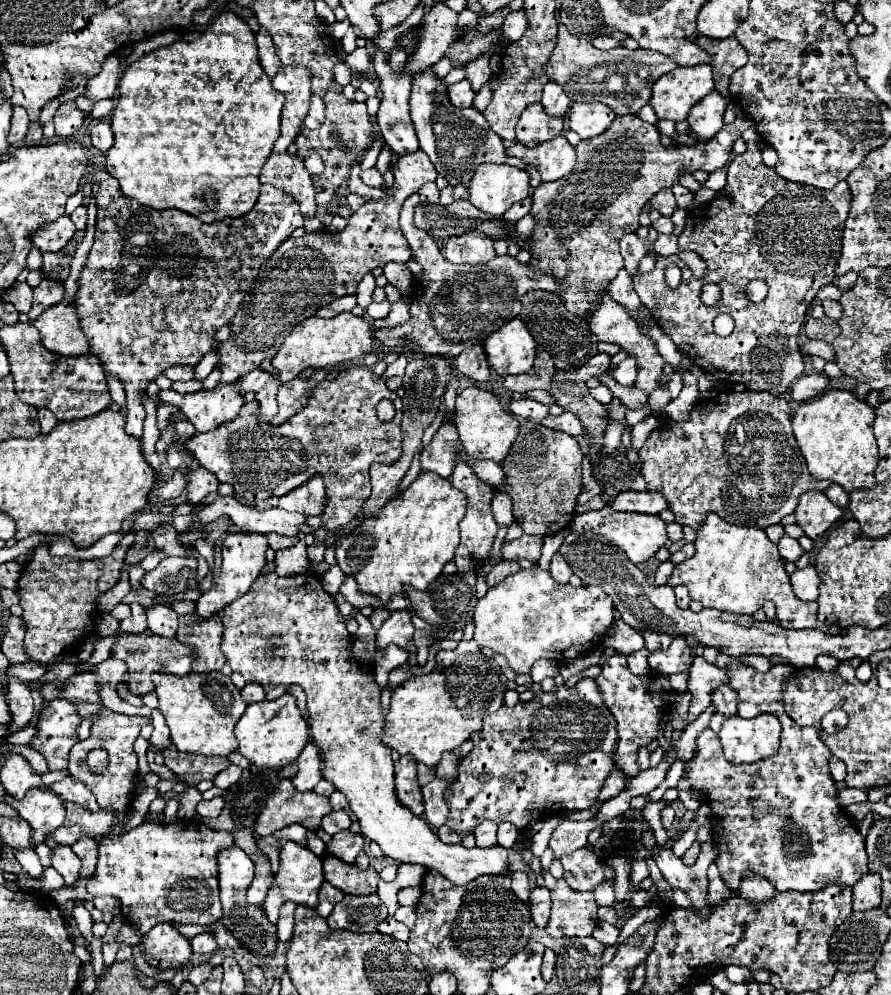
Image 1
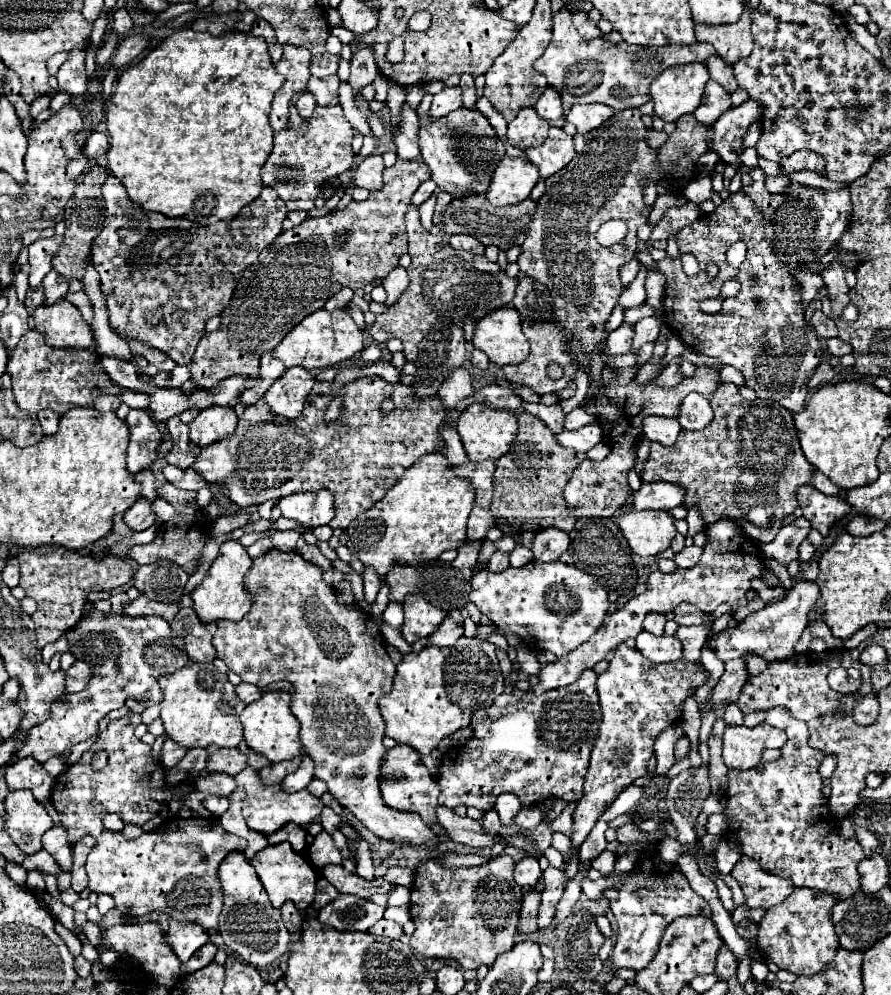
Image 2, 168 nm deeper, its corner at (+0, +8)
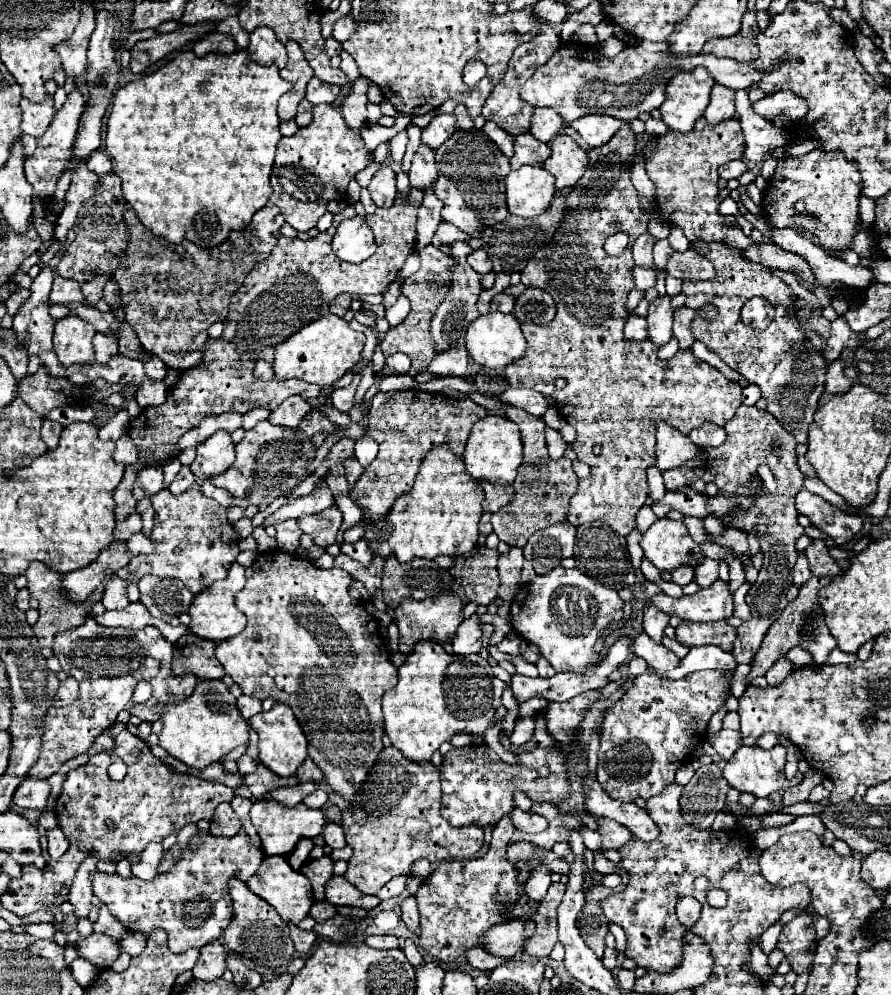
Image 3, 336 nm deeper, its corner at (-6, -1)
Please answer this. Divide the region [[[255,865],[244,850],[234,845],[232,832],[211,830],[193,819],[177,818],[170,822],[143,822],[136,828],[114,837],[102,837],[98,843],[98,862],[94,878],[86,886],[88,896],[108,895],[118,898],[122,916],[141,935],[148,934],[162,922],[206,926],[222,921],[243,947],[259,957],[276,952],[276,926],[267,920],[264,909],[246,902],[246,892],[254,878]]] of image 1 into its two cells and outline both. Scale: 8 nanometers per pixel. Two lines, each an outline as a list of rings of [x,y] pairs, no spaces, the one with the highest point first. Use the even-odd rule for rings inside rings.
[[[177,818],[170,822],[143,822],[136,828],[114,837],[102,837],[98,843],[98,862],[94,878],[86,886],[88,896],[108,895],[118,898],[122,916],[133,924],[141,935],[148,934],[162,922],[206,926],[220,921],[222,904],[218,883],[218,853],[234,845],[232,832],[211,830],[193,819]]]
[[[233,845],[219,851],[217,863],[220,901],[222,904],[220,921],[252,954],[259,957],[274,955],[277,938],[276,926],[267,920],[264,909],[246,902],[246,892],[249,885],[251,885],[251,881],[253,881],[255,870],[251,858],[246,856],[244,850],[240,850],[239,847]]]

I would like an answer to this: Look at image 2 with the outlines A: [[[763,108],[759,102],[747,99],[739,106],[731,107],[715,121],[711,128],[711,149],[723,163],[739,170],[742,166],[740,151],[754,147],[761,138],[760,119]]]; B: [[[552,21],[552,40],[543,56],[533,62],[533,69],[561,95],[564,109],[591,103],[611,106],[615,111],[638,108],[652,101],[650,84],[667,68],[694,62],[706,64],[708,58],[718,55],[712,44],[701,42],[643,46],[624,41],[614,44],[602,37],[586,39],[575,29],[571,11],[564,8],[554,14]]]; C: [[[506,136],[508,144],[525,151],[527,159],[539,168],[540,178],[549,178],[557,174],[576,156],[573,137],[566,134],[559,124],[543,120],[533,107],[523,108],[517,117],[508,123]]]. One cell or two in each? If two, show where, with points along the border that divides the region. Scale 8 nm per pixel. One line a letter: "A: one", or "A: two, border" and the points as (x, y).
A: two, border (759, 121), (755, 121), (744, 134), (742, 140), (743, 149)
B: one
C: two, border (551, 124), (547, 137), (539, 145), (529, 147), (525, 151)

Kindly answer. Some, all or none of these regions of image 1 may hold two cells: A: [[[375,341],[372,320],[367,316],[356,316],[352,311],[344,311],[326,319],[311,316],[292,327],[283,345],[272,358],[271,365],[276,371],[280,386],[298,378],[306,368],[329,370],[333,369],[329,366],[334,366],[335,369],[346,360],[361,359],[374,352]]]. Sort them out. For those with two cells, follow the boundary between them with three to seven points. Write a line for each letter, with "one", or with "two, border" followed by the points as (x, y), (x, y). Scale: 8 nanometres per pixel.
A: one

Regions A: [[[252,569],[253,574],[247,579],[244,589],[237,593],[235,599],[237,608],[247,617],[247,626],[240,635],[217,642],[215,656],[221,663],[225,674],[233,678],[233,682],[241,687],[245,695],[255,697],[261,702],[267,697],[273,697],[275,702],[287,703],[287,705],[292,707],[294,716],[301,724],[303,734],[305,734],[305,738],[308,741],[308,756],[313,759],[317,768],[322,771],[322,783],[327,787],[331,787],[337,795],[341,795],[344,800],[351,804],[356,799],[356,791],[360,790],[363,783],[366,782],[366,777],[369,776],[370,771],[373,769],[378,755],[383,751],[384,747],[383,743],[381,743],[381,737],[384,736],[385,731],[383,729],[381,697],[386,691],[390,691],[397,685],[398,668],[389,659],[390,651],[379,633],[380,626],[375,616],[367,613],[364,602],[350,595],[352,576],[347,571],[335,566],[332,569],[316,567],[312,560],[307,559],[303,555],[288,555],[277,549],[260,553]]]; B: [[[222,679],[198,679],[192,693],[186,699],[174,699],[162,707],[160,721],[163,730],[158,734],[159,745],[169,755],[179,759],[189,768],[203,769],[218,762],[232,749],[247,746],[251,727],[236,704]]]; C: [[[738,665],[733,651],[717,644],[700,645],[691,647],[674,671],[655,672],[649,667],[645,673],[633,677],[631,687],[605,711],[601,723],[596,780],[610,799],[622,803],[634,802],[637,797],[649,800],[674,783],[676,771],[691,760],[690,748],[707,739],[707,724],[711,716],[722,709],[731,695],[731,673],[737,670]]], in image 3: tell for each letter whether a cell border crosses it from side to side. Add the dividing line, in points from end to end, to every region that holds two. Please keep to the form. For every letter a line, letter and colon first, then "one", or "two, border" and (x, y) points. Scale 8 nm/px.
A: one
B: one
C: two, border (657, 673), (671, 678), (680, 678), (693, 671), (702, 669), (720, 669), (730, 673)

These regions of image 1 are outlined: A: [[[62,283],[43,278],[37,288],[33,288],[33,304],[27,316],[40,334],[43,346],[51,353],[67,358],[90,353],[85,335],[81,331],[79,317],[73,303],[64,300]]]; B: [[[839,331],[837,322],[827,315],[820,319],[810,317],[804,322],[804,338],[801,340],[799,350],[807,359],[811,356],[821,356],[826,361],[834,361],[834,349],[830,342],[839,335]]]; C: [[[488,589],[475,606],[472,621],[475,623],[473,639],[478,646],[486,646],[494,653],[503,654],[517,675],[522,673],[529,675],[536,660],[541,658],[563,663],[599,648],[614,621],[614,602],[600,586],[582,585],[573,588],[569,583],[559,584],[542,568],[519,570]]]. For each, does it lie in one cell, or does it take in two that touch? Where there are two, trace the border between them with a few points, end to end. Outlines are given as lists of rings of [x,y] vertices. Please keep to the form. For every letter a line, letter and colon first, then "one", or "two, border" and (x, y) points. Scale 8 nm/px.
A: two, border (64, 300), (50, 305), (31, 322)
B: two, border (804, 338), (822, 339), (829, 343)
C: one

